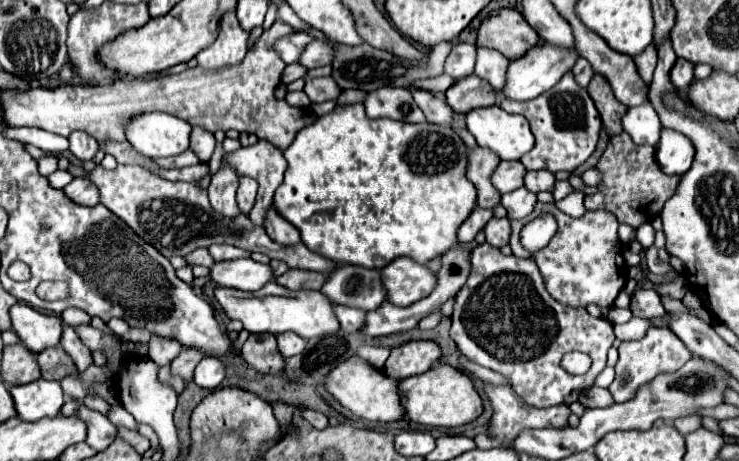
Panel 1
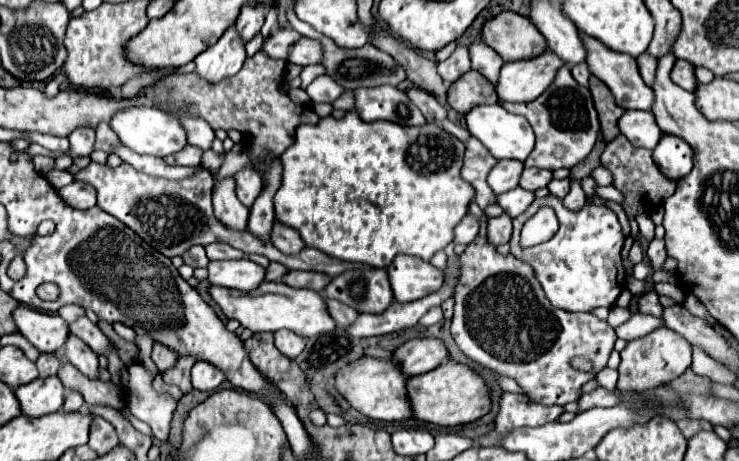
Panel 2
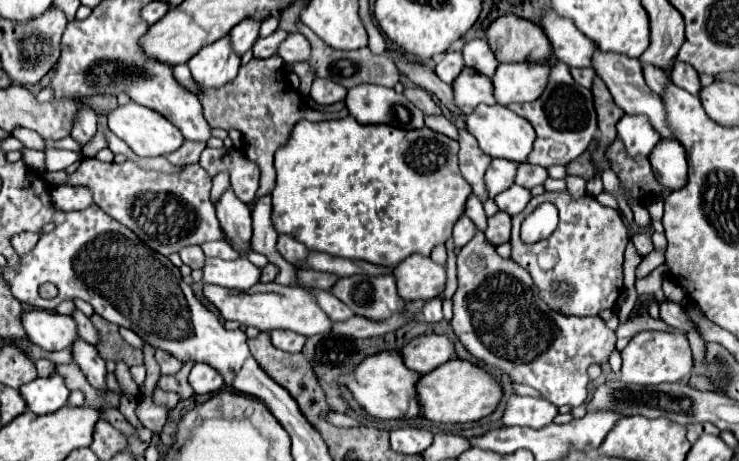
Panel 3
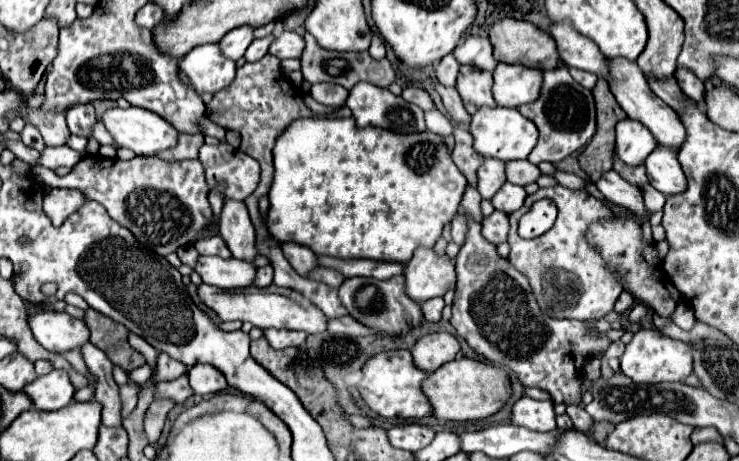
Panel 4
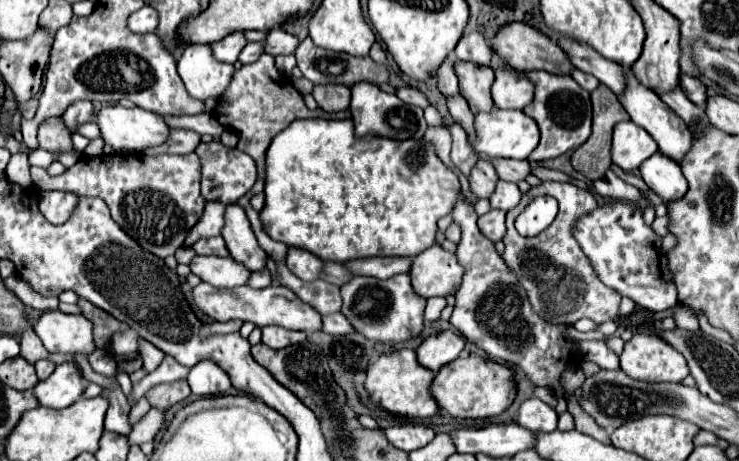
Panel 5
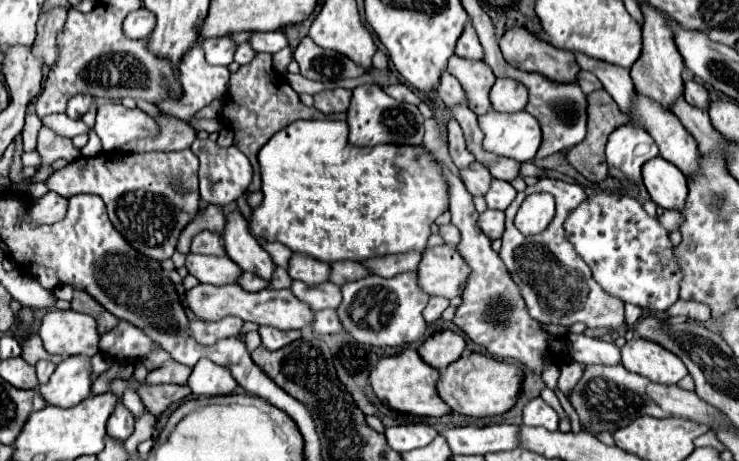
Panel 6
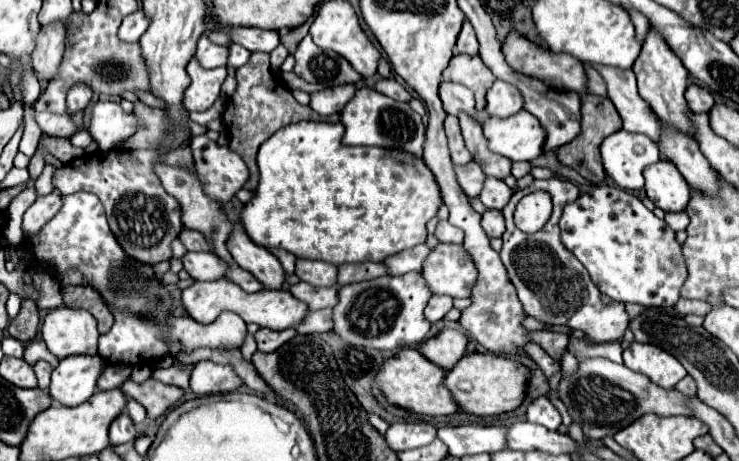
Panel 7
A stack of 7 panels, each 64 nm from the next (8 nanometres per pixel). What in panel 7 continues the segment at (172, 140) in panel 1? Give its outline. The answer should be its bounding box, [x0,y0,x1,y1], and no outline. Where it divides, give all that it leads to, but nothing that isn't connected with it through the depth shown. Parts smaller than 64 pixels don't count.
[90,102,138,152]

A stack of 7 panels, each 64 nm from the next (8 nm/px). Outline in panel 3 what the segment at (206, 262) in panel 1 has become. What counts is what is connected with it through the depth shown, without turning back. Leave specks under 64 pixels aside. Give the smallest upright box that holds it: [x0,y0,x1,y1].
[180,246,206,270]

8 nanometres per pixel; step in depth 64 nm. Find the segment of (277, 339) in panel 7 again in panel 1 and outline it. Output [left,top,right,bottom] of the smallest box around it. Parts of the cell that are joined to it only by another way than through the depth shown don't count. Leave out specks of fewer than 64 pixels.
[278,332,306,358]

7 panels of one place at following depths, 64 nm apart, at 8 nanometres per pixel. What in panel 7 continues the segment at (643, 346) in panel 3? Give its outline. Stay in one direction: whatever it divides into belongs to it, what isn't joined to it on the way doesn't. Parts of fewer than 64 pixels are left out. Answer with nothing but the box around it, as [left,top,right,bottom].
[624,342,688,388]

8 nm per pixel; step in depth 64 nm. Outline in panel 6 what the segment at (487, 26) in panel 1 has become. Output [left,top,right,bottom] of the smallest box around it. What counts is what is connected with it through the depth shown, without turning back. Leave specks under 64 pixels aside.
[500,26,580,82]

